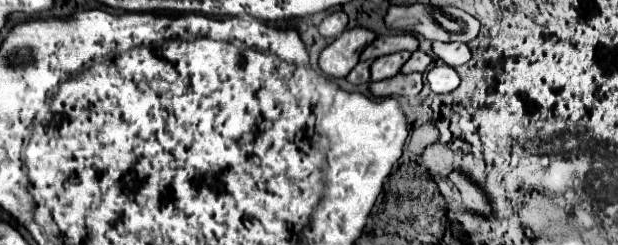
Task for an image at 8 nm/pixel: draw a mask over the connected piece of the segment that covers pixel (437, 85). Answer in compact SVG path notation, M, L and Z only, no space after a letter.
M443 65L443 67L433 67L427 73L427 81L431 85L431 91L435 93L449 93L453 89L457 89L459 85L459 75L453 67Z

